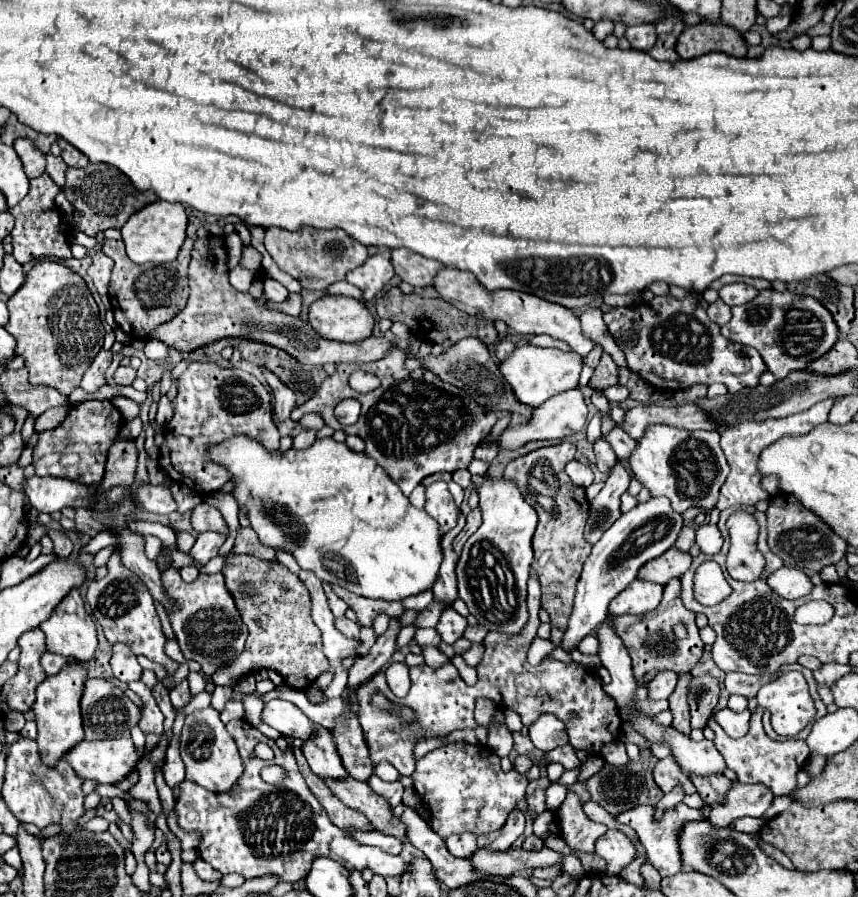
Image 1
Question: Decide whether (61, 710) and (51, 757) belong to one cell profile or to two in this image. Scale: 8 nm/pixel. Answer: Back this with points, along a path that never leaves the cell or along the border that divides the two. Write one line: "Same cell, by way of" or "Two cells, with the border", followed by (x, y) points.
Same cell, by way of (51, 710), (55, 754)

